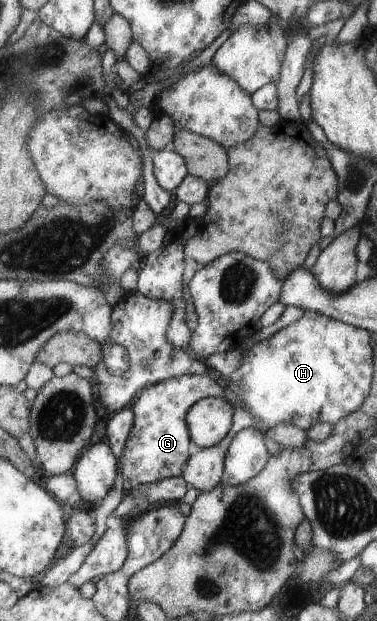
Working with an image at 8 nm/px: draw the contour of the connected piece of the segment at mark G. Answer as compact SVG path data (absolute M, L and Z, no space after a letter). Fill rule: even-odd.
M206 373L169 378L140 391L132 406L134 422L120 460L120 472L126 484L136 481L138 485L148 485L166 477L182 476L191 457L186 415L195 402L206 397L224 397L236 405L232 395Z

